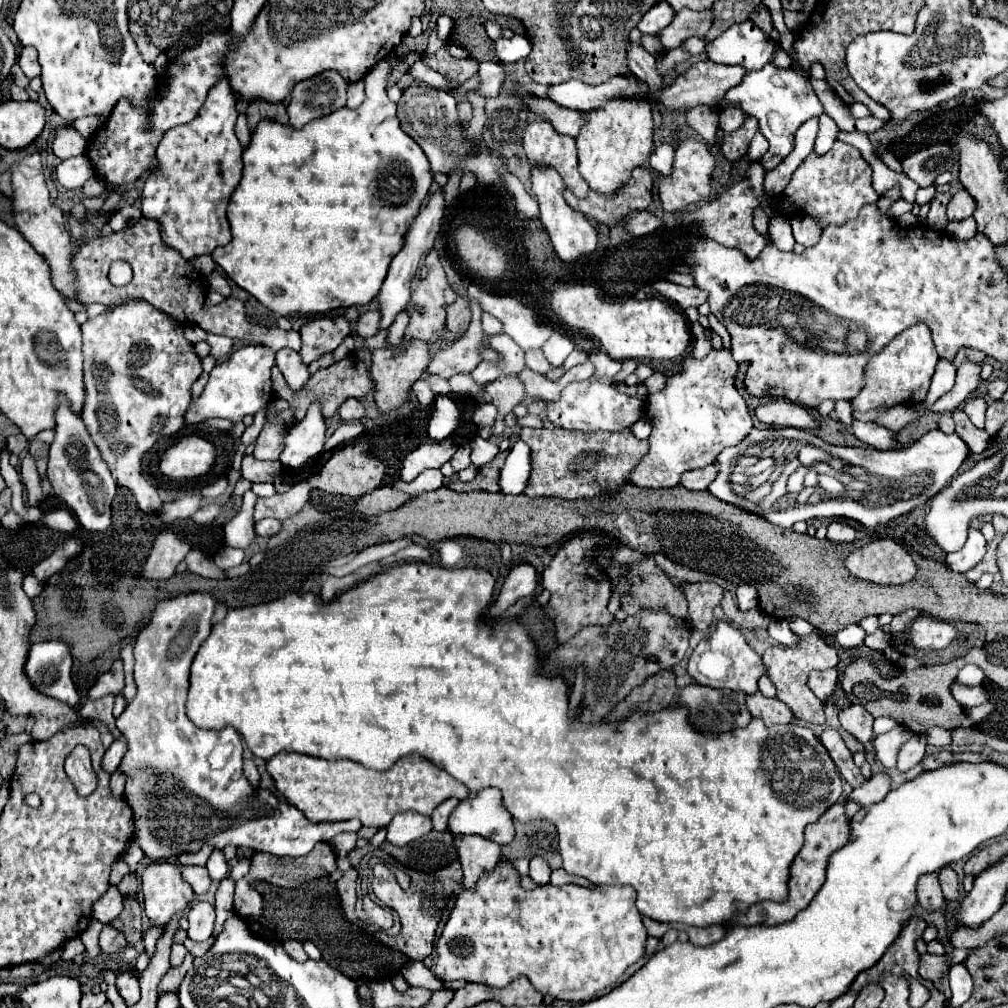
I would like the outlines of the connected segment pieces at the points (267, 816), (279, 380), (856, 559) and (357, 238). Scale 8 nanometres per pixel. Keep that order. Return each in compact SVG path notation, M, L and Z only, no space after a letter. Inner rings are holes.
M203 593L177 595L169 601L161 601L153 613L151 623L143 627L137 635L135 641L137 695L117 719L119 731L129 741L129 751L121 761L121 769L127 773L125 799L135 811L137 829L133 841L153 861L177 857L181 853L197 853L205 843L217 849L223 849L227 845L237 845L237 847L251 847L255 851L271 853L277 857L283 855L301 857L307 855L319 841L331 841L335 835L345 831L359 831L361 823L357 819L311 825L311 821L307 821L297 807L281 803L277 801L277 797L271 797L265 791L261 791L261 807L259 807L259 791L253 789L243 775L241 735L233 727L199 729L187 717L185 701L189 691L189 667L201 643L211 633L213 609L215 601L211 595Z
M349 353L345 359L341 359L339 363L327 367L327 369L319 369L315 375L309 377L309 381L305 383L305 387L301 387L299 391L291 391L287 381L283 379L283 375L277 367L273 367L273 393L275 397L281 397L285 401L289 401L291 409L293 409L293 423L299 423L309 405L311 403L321 403L321 413L323 413L323 419L325 421L331 421L337 413L337 409L341 407L341 403L347 399L347 397L355 397L355 399L361 399L365 397L369 391L373 389L373 383L369 381L369 371L367 371L367 365L363 361L357 361L357 355Z
M891 539L859 547L847 557L847 569L855 577L879 585L903 585L913 579L917 567L911 555Z
M379 61L365 75L365 101L357 109L341 107L341 109L337 109L337 113L331 113L329 117L311 121L309 125L305 125L305 129L293 129L289 125L277 125L275 121L263 121L257 127L257 133L251 135L251 143L243 153L243 165L245 165L243 179L239 183L239 189L235 189L229 209L227 209L229 223L233 225L233 229L231 229L233 241L225 247L217 247L213 251L213 259L227 273L229 279L233 279L241 289L251 293L259 303L263 303L267 309L275 311L277 315L297 313L297 315L315 317L315 315L325 315L339 307L367 305L379 293L391 259L401 251L403 237L409 231L409 225L413 223L413 219L419 215L419 209L429 193L431 183L433 183L433 173L431 173L429 161L427 161L425 153L421 151L421 147L405 131L399 129L395 103L389 101L389 97L385 93L387 77L389 77L391 69L393 69L393 65L389 61ZM389 173L393 173L393 187L381 187L381 179L385 179L385 175L389 175Z

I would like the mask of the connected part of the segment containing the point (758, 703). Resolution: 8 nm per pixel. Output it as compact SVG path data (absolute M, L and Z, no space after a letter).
M759 691L755 695L747 697L747 709L749 709L751 717L763 719L763 723L767 727L771 727L775 723L791 723L793 721L793 713L789 711L789 707L783 705L783 701L767 699Z

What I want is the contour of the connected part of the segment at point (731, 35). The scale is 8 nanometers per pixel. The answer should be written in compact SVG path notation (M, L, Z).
M753 21L731 25L717 41L707 45L707 55L715 63L745 65L747 71L763 69L773 61L777 41L765 35Z

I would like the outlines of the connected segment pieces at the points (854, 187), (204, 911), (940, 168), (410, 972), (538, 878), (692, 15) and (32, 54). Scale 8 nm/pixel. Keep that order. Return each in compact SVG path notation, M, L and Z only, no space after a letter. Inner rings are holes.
M835 141L833 149L829 149L825 155L811 153L799 165L791 177L791 183L783 191L783 199L789 199L795 211L809 213L817 217L823 227L827 227L855 219L859 209L863 205L877 203L879 195L871 187L871 167L861 157L861 153L843 141Z
M207 901L195 903L193 909L189 911L187 937L197 943L207 941L213 935L213 927L215 927L215 907Z
M941 143L905 157L903 169L905 175L911 175L911 179L917 181L921 187L929 187L941 173L951 171L955 163L957 163L955 149L949 143Z
M411 961L407 963L403 969L401 969L403 977L411 983L411 985L417 985L417 987L427 987L427 989L433 989L433 991L441 991L443 989L443 983L433 975L431 969L427 969L421 961Z
M533 857L529 863L529 877L537 885L545 885L545 883L549 883L549 875L551 875L551 869L549 869L547 861L541 857Z
M683 9L681 13L677 13L673 17L671 25L667 25L667 29L659 33L659 39L665 47L665 51L681 45L689 35L699 35L703 39L705 33L709 31L711 21L713 21L713 11L711 9L707 9L703 13Z
M23 47L21 49L21 57L19 57L19 67L23 69L23 73L33 79L41 73L41 65L37 61L37 51L33 47Z

